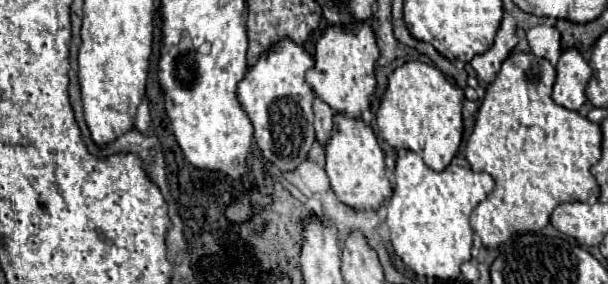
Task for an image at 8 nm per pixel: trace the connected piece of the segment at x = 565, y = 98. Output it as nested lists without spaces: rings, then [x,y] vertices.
[[[569,48],[561,52],[555,68],[557,82],[553,88],[553,100],[569,110],[581,110],[581,106],[587,102],[585,86],[591,78],[591,66],[577,48]]]

